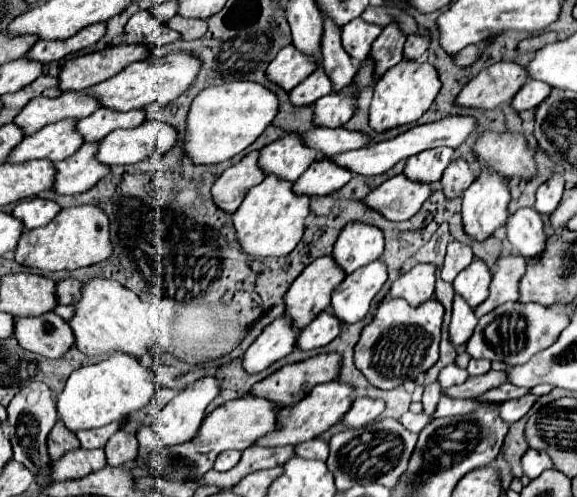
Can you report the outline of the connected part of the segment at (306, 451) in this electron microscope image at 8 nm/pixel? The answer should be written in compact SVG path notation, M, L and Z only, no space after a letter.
M314 438L314 440L308 440L304 444L298 444L296 446L296 454L300 458L314 458L314 460L326 462L328 454L330 454L330 446L322 438Z

